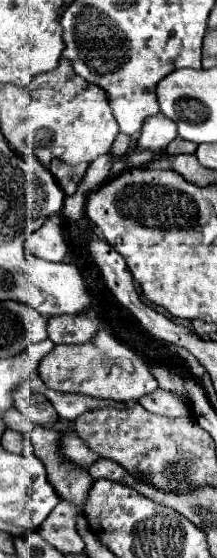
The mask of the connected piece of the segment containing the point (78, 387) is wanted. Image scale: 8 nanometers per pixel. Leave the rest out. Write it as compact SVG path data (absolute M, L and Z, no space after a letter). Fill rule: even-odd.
M100 330L90 344L56 346L40 362L42 380L60 392L82 392L86 396L114 400L114 402L138 402L142 396L158 388L156 378L150 374L146 362L120 344L112 334Z

